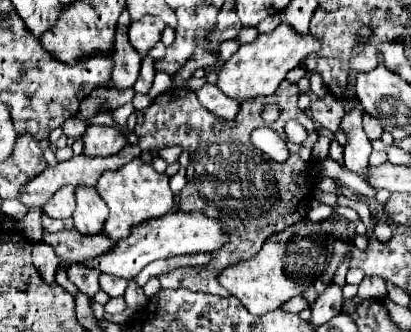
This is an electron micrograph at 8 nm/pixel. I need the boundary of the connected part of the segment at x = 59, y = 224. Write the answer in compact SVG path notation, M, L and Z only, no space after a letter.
M43 213L41 216L41 226L43 230L46 230L48 232L58 232L64 229L74 228L72 219L53 219L47 216L45 213Z

